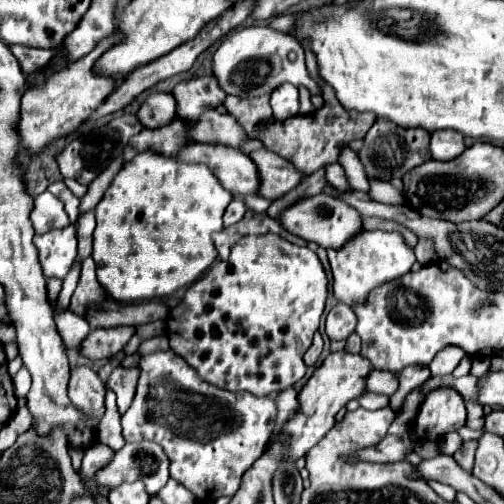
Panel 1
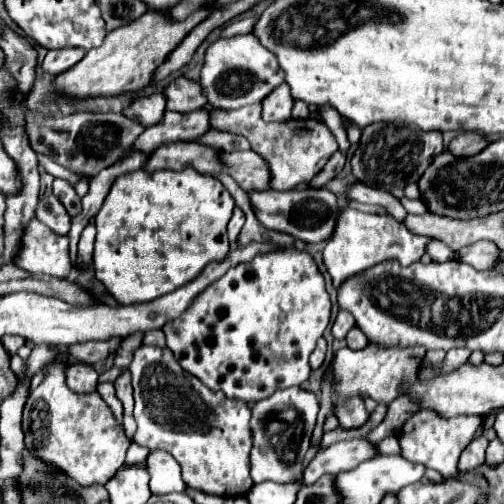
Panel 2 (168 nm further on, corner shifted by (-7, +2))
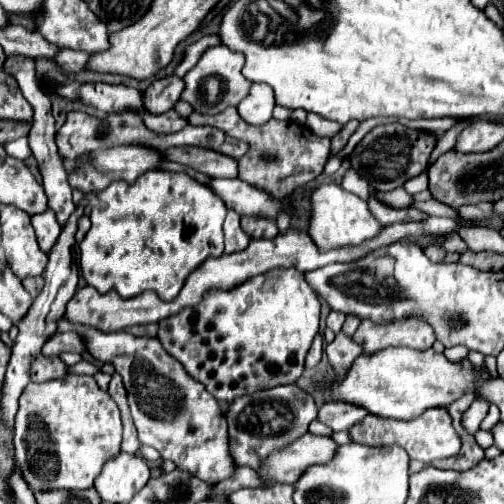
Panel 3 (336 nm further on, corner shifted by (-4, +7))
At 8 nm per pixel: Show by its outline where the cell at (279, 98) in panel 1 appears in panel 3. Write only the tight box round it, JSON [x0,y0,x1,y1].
[239,84,273,126]

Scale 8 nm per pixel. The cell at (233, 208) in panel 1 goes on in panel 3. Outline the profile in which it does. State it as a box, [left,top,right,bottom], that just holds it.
[223,212,251,254]

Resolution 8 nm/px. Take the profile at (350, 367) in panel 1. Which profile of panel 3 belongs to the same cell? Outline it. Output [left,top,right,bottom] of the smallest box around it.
[353,316,435,352]

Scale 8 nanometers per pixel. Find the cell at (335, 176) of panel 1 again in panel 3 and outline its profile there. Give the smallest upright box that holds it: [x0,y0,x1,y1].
[377,188,413,208]

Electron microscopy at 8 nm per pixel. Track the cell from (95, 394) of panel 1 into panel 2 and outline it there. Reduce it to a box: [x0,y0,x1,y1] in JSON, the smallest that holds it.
[66,361,98,393]

